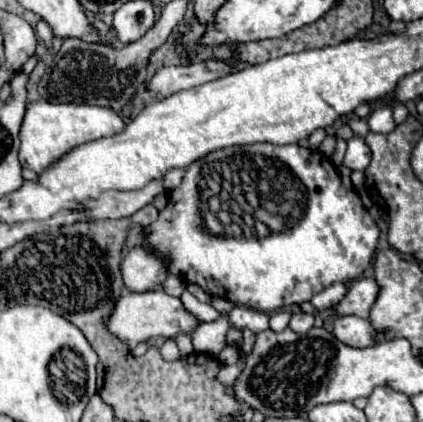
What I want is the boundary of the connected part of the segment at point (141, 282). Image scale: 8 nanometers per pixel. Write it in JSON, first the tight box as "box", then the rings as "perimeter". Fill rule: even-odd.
{"box":[121,246,167,292],"perimeter":[[[135,246],[121,262],[123,284],[131,292],[151,292],[163,288],[167,270],[159,256],[147,252],[143,246]]]}

